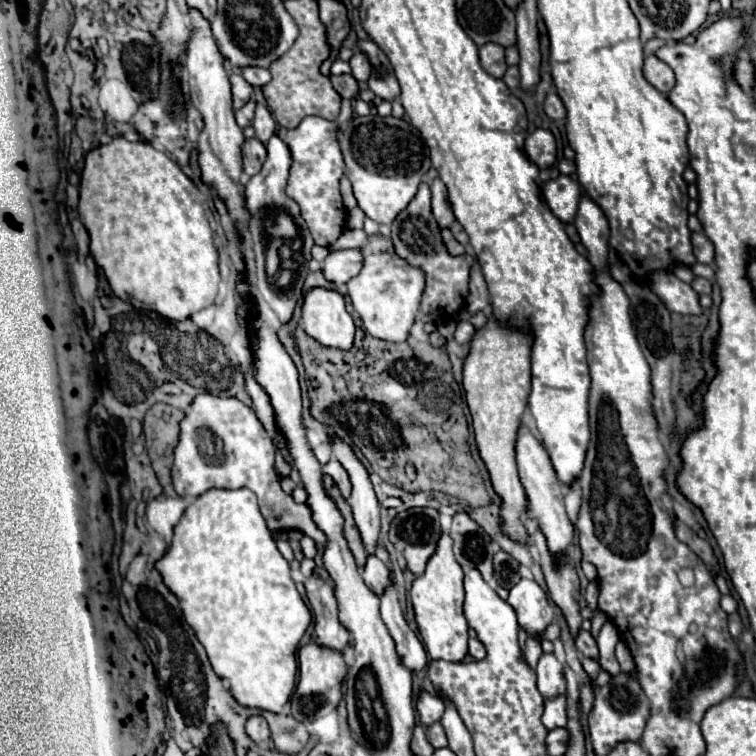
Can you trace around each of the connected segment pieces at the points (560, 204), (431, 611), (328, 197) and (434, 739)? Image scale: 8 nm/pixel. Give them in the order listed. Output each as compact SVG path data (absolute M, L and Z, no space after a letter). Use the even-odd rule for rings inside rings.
M558 176L544 184L544 198L560 222L574 222L582 192L570 176Z
M442 532L436 544L436 552L430 556L424 574L416 576L410 590L410 600L414 606L420 638L432 660L460 662L468 654L466 650L468 622L462 612L462 604L464 604L462 580L464 580L464 572L452 554L452 538L448 536L448 532Z
M342 99L341 110L336 122L306 116L296 128L280 128L278 136L288 144L292 154L290 178L286 194L300 206L300 214L318 246L330 246L346 228L346 208L340 196L340 178L345 171L344 158L336 140L338 124L349 122L352 118L351 101ZM341 122L341 123L340 123Z
M434 722L434 724L426 726L426 738L428 738L428 742L430 742L434 748L444 748L444 746L448 746L446 734L444 734L440 722Z

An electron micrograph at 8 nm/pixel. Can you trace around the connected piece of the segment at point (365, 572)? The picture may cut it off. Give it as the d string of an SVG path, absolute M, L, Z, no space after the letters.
M370 554L362 568L362 578L366 586L370 586L370 590L374 590L376 594L382 594L382 586L386 586L386 574L390 574L388 566L374 554Z

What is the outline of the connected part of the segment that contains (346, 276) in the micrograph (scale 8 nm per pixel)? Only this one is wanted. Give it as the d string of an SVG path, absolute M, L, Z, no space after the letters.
M340 250L340 252L330 252L326 256L322 272L328 282L340 286L346 284L350 278L354 278L360 268L362 268L360 250Z

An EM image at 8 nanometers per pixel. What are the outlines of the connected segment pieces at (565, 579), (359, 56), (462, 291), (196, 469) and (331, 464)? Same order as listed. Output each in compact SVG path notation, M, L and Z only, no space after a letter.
M536 530L534 542L540 552L540 566L542 566L546 586L548 586L548 594L554 600L554 604L562 610L572 638L576 638L582 626L582 616L578 614L580 612L580 606L578 606L580 584L578 584L576 570L570 564L562 566L560 570L554 570L554 558L550 558L550 550L546 550L546 538L542 538L540 530Z
M356 52L350 60L350 66L352 66L352 76L358 80L358 82L366 82L366 78L370 76L370 62L368 62L368 56L364 52Z
M420 184L414 200L396 216L392 222L392 232L390 238L394 242L396 254L404 258L408 264L418 266L426 272L426 290L422 296L422 312L436 312L442 316L442 320L450 320L458 316L464 310L464 302L468 296L468 276L470 276L470 266L474 258L470 254L464 256L450 256L442 238L440 238L440 228L434 222L432 208L430 208L430 188L428 184Z
M198 394L194 402L190 404L184 420L180 422L180 442L174 448L174 468L172 468L172 482L174 490L182 498L196 498L204 494L210 488L248 488L256 494L260 512L266 518L266 524L272 532L288 532L288 530L300 530L302 534L310 536L314 542L322 544L326 538L322 538L322 532L314 526L310 518L310 510L306 504L296 504L292 496L288 496L280 488L280 476L274 468L274 444L270 434L264 430L262 422L258 420L254 408L242 404L236 398L220 398L212 394Z
M332 458L332 460L328 460L328 464L324 466L324 472L334 478L334 482L338 484L338 488L342 490L342 496L348 498L348 496L350 496L350 478L348 478L346 470L342 468L342 464L340 464L336 458Z

